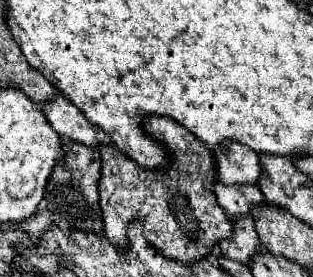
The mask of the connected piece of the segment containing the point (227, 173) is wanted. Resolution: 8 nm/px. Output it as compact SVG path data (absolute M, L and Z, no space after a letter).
M228 143L224 147L212 149L216 157L216 169L218 177L224 185L258 185L258 179L262 175L262 165L258 153L252 149L240 145L240 143Z

